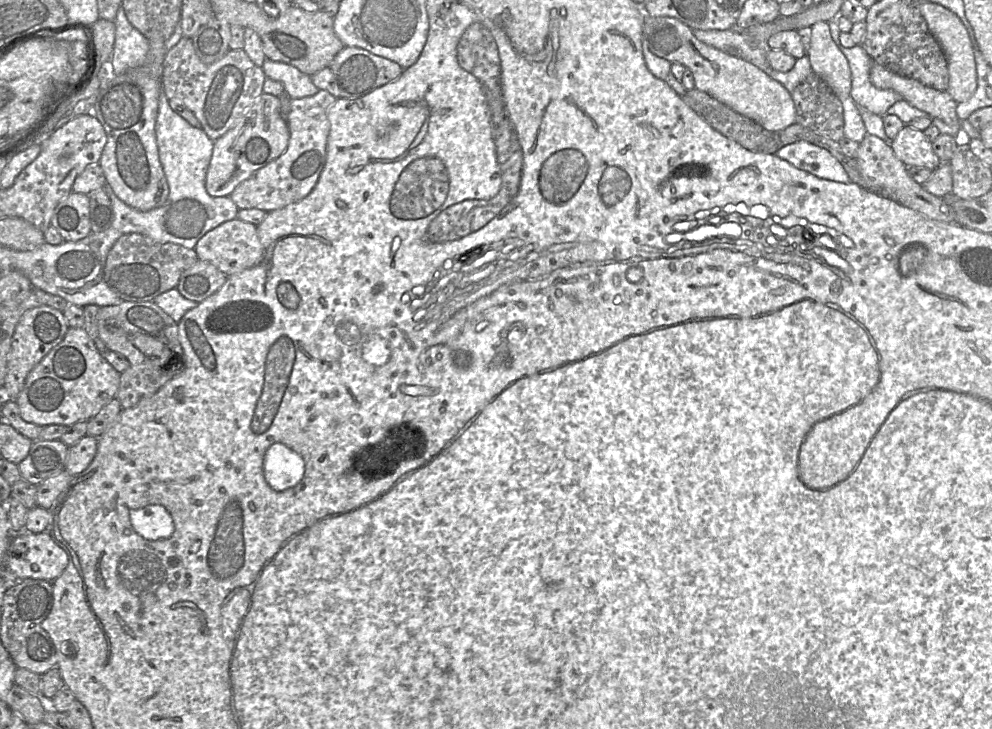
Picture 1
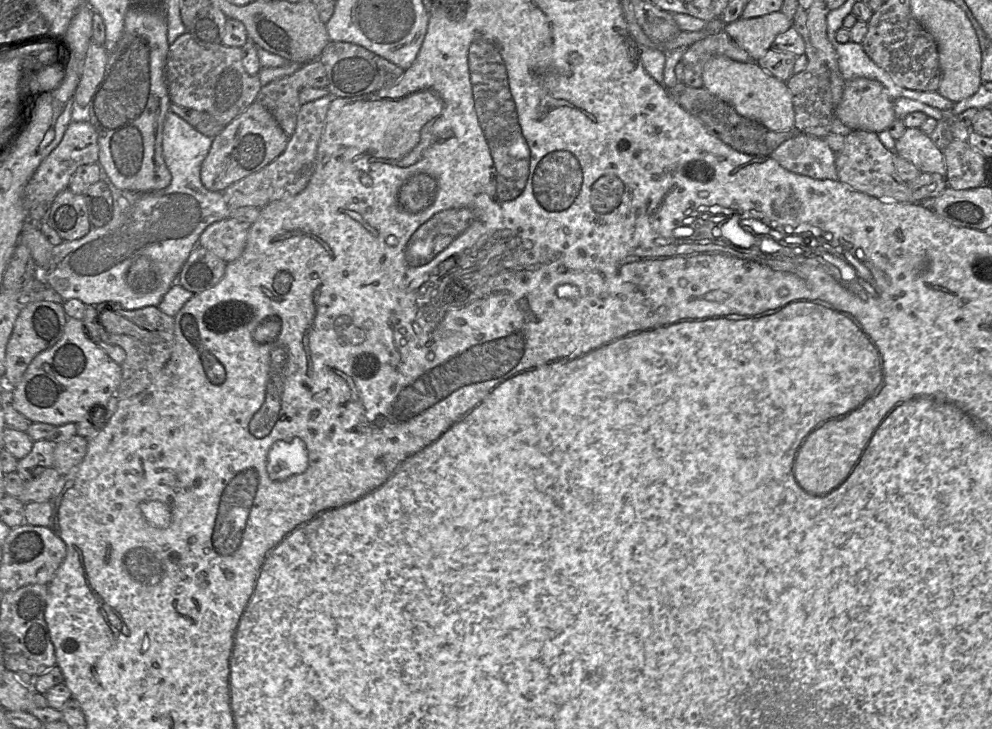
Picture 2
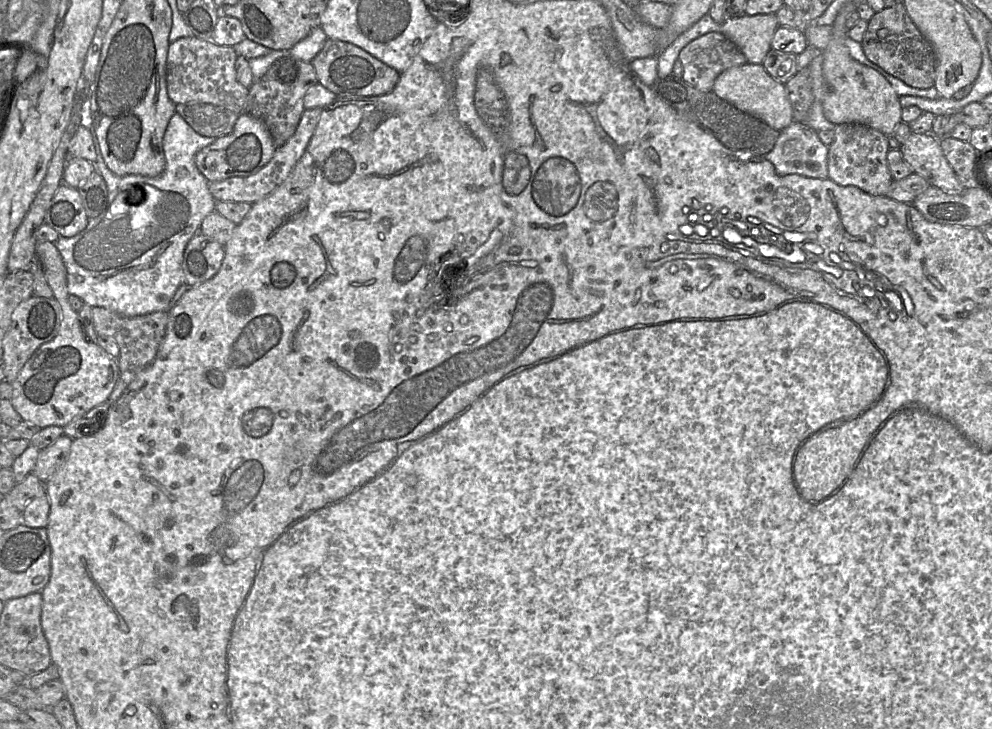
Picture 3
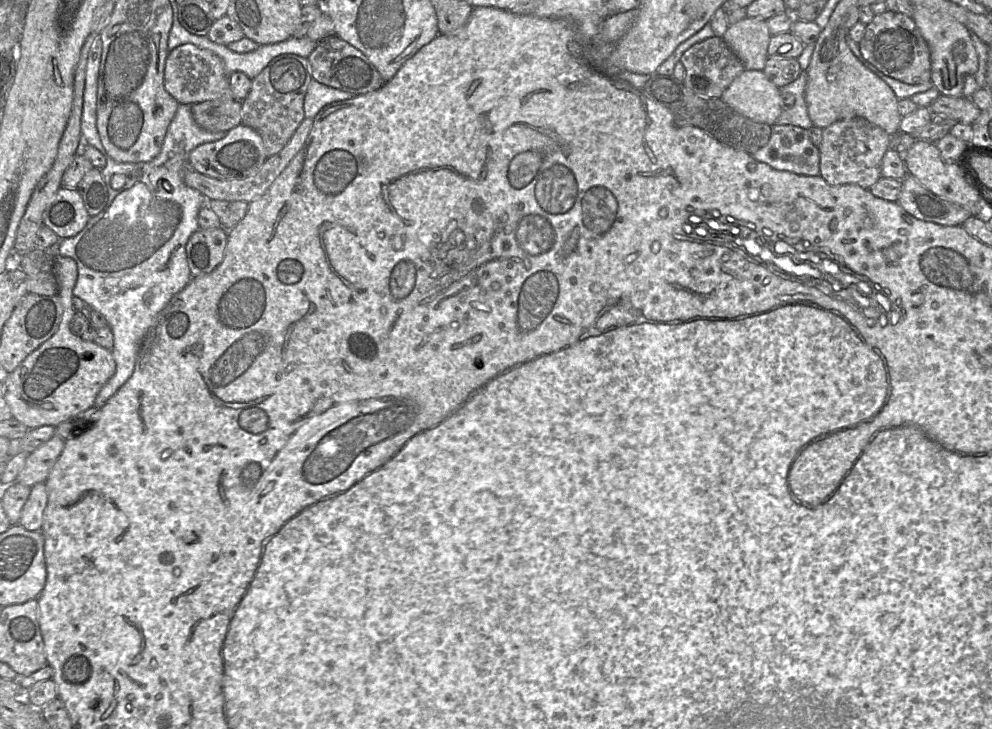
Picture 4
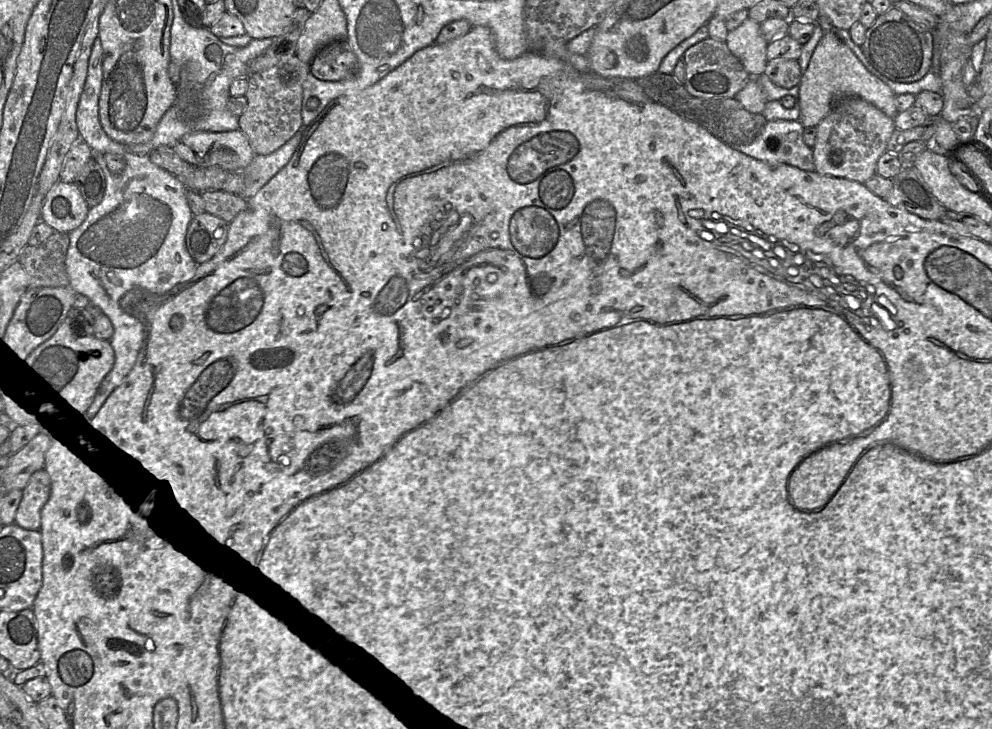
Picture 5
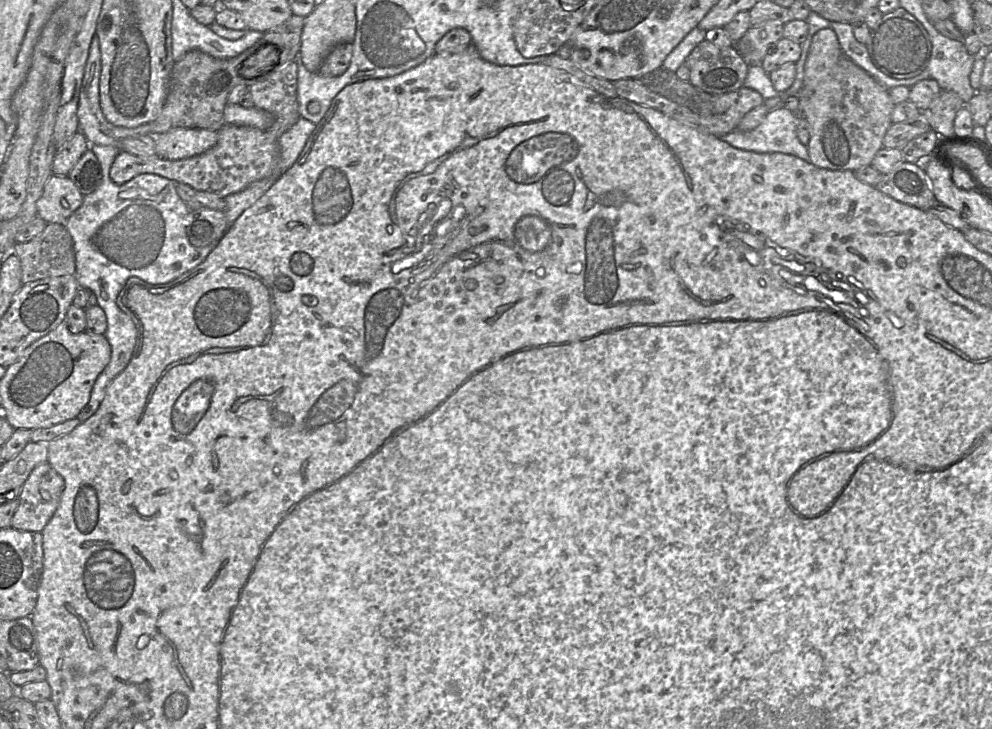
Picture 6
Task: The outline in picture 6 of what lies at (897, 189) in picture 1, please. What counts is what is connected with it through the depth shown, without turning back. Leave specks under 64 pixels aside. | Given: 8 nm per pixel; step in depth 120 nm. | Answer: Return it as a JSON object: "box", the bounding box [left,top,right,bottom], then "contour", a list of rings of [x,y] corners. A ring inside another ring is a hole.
{"box":[798,28,895,172],"contour":[[[831,28],[817,32],[810,45],[803,86],[798,93],[799,115],[808,122],[810,128],[808,161],[819,168],[832,171],[854,172],[871,165],[877,152],[883,148],[884,136],[892,124],[891,114],[895,104],[890,98],[889,90],[843,53]]]}

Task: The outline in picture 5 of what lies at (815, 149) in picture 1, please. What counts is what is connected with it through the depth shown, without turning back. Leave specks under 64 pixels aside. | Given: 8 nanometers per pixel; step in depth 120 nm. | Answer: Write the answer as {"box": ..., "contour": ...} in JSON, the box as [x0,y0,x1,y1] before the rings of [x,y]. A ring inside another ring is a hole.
{"box":[735,120,813,172],"contour":[[[798,120],[767,121],[753,141],[738,144],[735,149],[770,165],[790,165],[813,172],[813,150],[805,144],[803,131]]]}

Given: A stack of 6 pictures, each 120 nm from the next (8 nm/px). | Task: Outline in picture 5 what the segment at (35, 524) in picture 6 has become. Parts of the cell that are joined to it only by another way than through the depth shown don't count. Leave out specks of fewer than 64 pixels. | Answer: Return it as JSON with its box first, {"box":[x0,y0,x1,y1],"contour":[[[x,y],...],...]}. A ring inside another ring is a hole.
{"box":[15,469,51,530],"contour":[[[46,469],[36,471],[23,489],[15,515],[15,524],[29,530],[41,527],[41,510],[50,498],[51,479]]]}

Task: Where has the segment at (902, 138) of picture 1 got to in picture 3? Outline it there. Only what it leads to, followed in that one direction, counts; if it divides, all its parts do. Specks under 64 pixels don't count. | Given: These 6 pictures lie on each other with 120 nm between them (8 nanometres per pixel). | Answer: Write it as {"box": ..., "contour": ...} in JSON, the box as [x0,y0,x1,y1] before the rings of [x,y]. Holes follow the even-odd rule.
{"box":[899,133,965,193],"contour":[[[911,133],[899,148],[912,171],[922,176],[930,186],[947,193],[960,193],[965,187],[947,161],[940,139],[931,133]]]}

